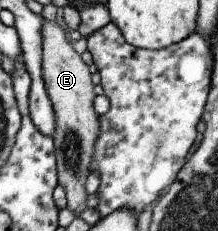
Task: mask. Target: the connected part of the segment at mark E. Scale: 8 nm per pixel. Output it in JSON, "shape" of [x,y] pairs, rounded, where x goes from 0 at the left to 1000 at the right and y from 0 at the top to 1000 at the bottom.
{"shape":[[[197,91],[188,113],[188,320],[206,398],[229,433],[243,494],[243,649],[257,684],[261,797],[294,831],[307,900],[358,931],[381,918],[408,840],[385,814],[390,771],[408,753],[408,710],[427,684],[427,623],[463,563],[454,502],[427,485],[427,359],[399,281],[298,165],[275,91]]]}

